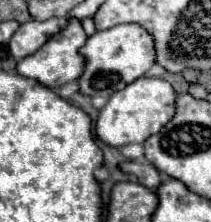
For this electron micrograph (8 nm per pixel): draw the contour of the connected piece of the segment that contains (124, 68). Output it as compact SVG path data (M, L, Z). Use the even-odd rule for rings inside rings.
M126 23L126 25L116 25L112 29L106 29L106 31L96 31L80 47L80 55L84 57L84 71L78 77L78 85L80 85L78 91L88 97L92 95L110 97L112 93L124 89L128 83L142 77L156 61L154 39L144 27L136 23Z

